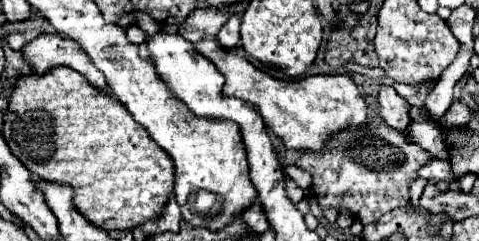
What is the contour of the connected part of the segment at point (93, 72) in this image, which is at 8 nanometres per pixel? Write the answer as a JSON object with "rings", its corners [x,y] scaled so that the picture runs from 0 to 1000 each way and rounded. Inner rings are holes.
{"rings":[[[119,137],[81,145],[77,162],[69,162],[65,178],[48,195],[48,220],[56,228],[56,253],[69,278],[69,303],[90,311],[106,295],[111,278],[136,270],[169,303],[186,344],[194,344],[194,361],[223,386],[223,344],[219,344],[215,303],[190,261],[190,245],[169,203],[165,178],[132,145],[119,145]]]}

